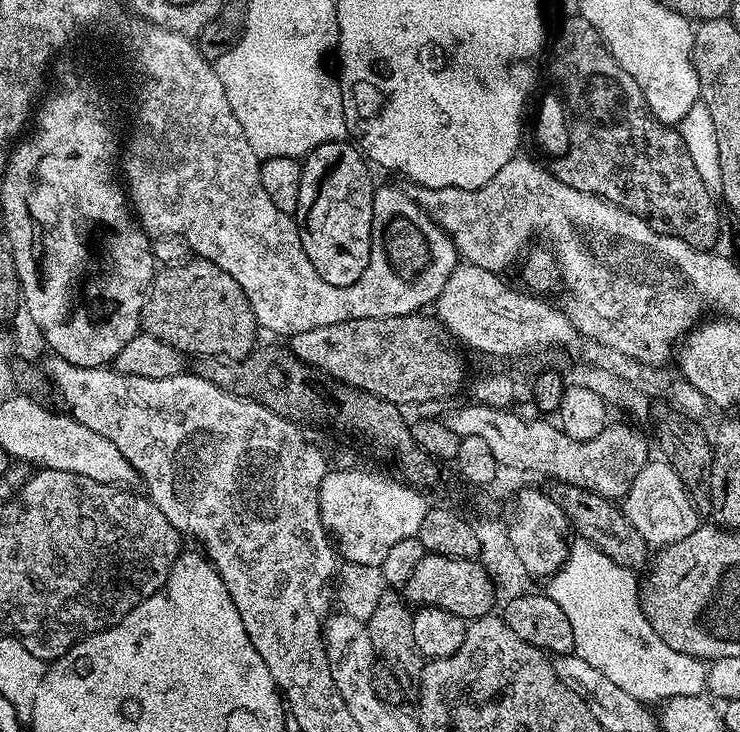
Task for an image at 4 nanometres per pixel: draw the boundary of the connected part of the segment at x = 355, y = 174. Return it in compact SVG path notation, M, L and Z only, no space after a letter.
M347 139L331 140L303 157L300 169L302 182L298 186L298 206L294 213L296 228L302 238L302 250L306 250L306 258L314 262L314 270L330 286L348 288L362 278L366 266L370 266L370 250L372 249L372 219L378 203L377 193L372 192L372 176L368 173L369 161L355 143Z

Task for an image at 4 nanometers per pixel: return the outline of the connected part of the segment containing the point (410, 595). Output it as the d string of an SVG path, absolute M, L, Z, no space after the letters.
M433 552L425 554L422 562L410 574L410 578L402 585L402 596L409 605L425 608L441 608L466 622L487 616L497 603L495 586L490 574L484 569L479 559L454 558Z

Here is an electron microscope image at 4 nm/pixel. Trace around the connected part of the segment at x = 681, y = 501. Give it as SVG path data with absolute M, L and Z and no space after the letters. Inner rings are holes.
M652 458L644 468L638 470L638 474L632 480L629 490L622 499L622 509L626 518L634 524L636 530L642 534L646 543L650 546L663 546L682 542L682 538L690 538L694 530L701 527L702 516L692 504L691 498L683 484L682 478L675 472L668 461L664 458Z

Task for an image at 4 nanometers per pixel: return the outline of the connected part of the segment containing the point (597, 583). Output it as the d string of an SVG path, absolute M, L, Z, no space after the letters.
M576 538L571 541L564 564L548 577L546 585L546 595L558 602L558 606L562 606L562 614L570 618L570 626L574 630L575 655L586 658L590 666L602 670L606 678L614 681L614 686L645 702L663 702L679 696L698 696L705 691L708 683L705 661L672 650L658 636L640 605L640 580L635 571L612 561L590 541Z

